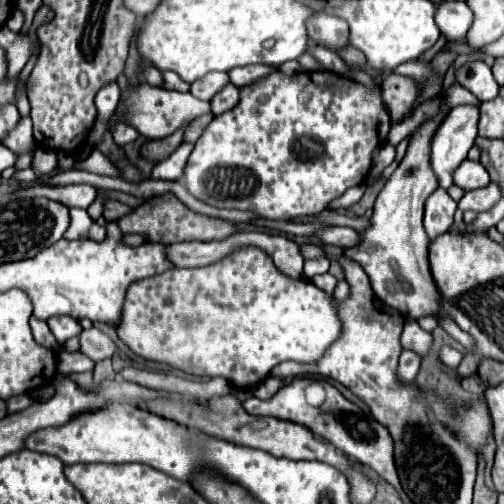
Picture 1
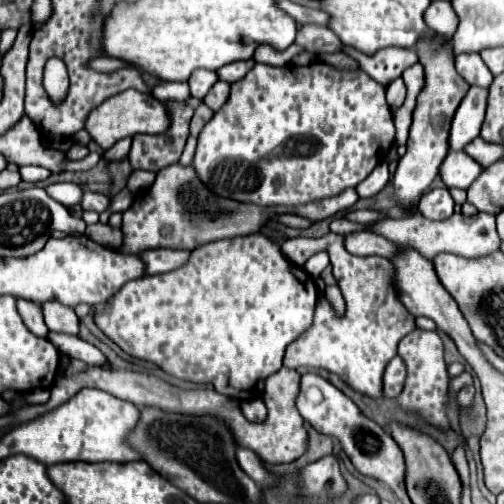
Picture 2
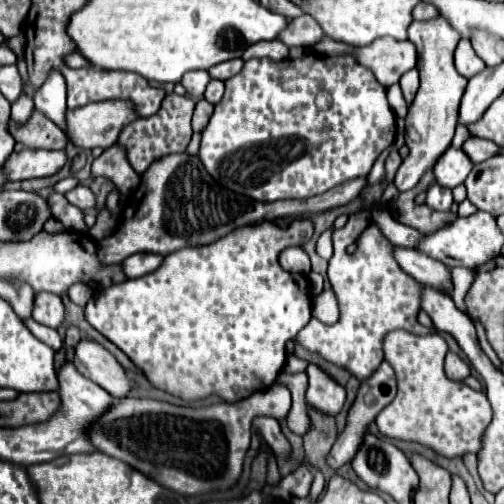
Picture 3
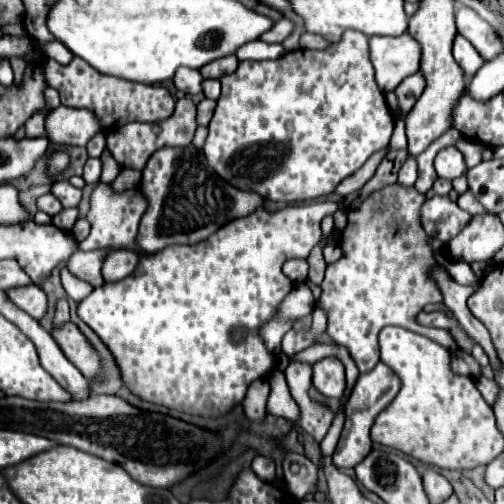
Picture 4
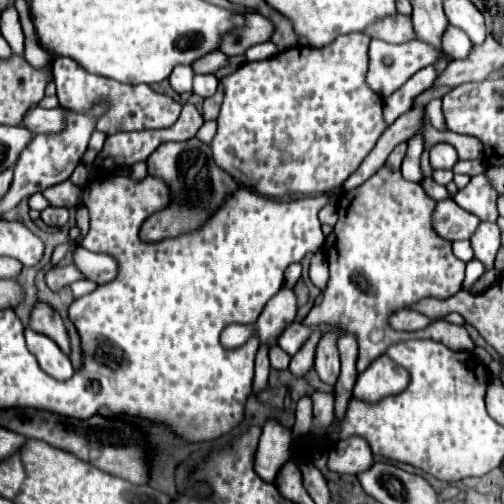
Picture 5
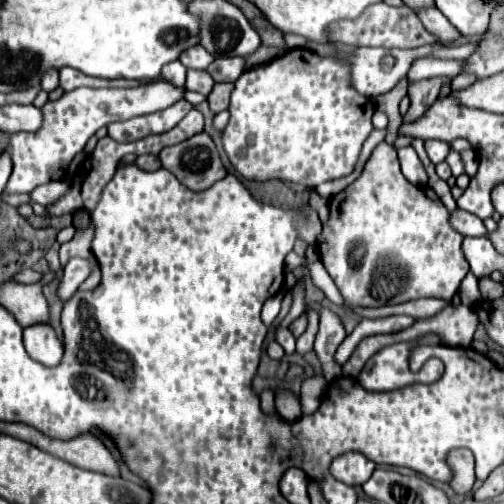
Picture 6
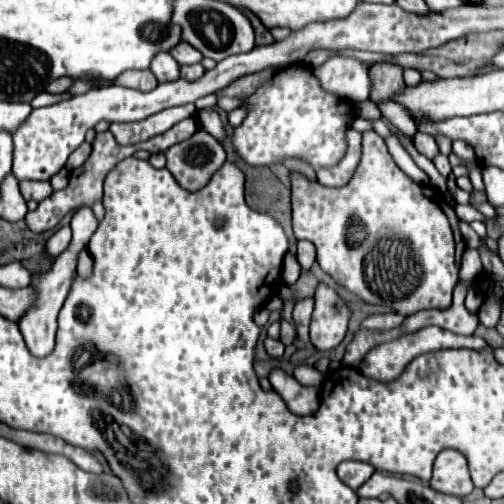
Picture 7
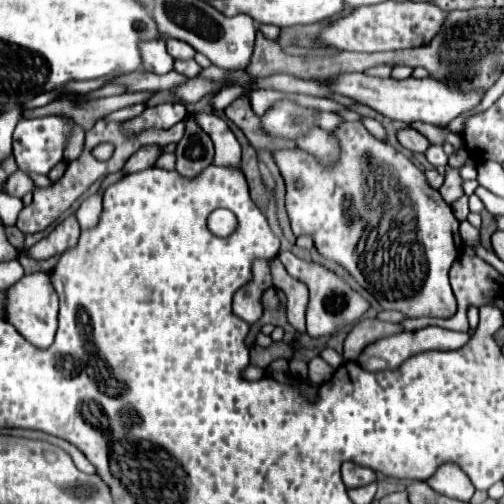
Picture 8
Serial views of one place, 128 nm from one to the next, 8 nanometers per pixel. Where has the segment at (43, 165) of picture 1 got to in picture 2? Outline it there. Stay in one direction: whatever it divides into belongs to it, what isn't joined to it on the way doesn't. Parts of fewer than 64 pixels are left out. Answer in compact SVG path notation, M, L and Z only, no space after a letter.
M20 166L20 176L24 182L38 182L38 180L46 180L52 172L48 172L46 168L40 166Z

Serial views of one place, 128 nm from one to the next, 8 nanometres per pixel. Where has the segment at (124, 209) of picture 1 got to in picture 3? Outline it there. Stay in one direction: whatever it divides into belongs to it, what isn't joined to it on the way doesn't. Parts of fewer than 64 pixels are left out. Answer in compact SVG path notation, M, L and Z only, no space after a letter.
M76 186L72 188L72 192L64 194L66 200L74 206L78 206L80 210L88 210L88 208L94 208L94 194L90 192L90 188L86 186Z

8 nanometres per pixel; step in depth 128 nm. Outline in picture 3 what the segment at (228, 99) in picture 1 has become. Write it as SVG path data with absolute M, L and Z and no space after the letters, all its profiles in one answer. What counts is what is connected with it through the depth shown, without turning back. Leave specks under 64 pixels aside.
M210 80L208 88L204 92L204 98L208 102L212 102L212 104L218 104L220 98L222 98L222 94L224 94L224 82L222 80Z

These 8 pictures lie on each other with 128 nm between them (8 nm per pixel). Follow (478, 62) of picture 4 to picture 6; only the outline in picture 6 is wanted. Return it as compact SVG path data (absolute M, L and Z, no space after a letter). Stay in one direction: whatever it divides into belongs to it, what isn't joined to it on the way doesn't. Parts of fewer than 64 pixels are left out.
M432 6L432 8L424 8L424 12L416 12L416 14L418 14L420 22L424 24L424 28L426 28L428 32L436 34L442 44L452 42L452 40L456 40L456 38L460 36L460 32L446 20L446 16L444 16L440 10L436 10L434 6Z

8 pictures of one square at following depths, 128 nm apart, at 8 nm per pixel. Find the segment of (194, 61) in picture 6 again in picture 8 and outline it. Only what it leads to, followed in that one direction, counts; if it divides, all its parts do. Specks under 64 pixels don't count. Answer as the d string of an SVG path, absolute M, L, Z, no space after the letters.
M168 38L166 40L166 46L168 46L168 54L174 58L174 60L188 60L188 58L194 58L194 50L182 42L182 40L174 40L174 38Z

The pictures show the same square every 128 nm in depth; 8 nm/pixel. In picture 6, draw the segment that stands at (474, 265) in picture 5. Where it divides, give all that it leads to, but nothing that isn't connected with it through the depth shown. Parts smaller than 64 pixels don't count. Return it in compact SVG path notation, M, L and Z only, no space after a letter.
M468 272L468 276L462 280L460 286L460 302L468 304L468 306L476 306L482 302L482 294L478 290L478 280L472 272Z

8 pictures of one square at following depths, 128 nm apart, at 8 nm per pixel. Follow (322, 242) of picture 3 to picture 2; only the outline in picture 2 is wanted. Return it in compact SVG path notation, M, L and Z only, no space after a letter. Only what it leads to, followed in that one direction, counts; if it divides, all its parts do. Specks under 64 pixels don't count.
M318 252L318 254L314 254L308 262L306 262L306 272L310 274L310 276L314 276L314 278L318 278L320 276L320 272L324 270L330 264L329 256L326 252Z

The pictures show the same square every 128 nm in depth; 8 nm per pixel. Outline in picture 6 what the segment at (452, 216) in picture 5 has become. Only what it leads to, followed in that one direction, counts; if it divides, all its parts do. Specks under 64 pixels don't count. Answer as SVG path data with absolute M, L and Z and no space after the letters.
M470 216L470 220L452 220L452 226L462 236L486 236L488 234L478 216Z

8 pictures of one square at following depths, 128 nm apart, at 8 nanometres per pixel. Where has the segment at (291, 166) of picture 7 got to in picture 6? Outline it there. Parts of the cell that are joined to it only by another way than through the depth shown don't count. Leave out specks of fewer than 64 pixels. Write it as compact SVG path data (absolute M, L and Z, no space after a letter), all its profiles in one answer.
M315 189L311 190L309 204L317 211L318 216L322 223L328 220L329 216L329 208L328 201L322 197L320 197Z

